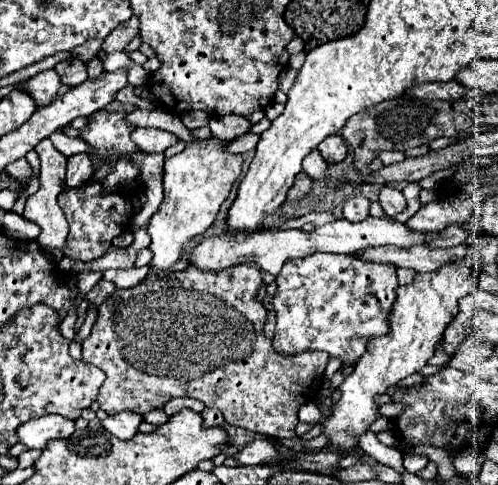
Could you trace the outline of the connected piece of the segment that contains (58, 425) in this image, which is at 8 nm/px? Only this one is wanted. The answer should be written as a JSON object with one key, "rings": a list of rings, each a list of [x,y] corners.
{"rings":[[[47,414],[35,420],[29,420],[19,426],[17,434],[19,440],[29,446],[29,448],[39,448],[45,450],[49,440],[65,440],[75,432],[75,424],[69,422],[67,418]]]}

